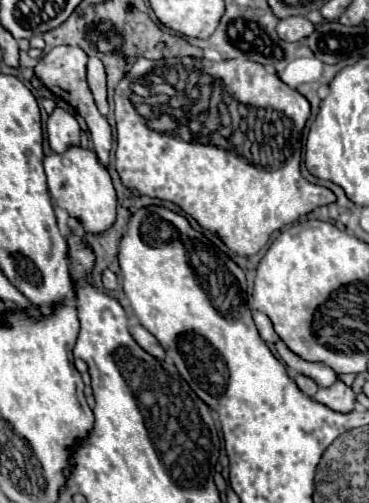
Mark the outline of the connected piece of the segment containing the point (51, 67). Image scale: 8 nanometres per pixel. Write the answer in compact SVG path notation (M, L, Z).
M60 45L60 47L54 47L52 51L48 51L38 61L38 65L34 67L34 73L36 73L36 79L42 81L56 97L62 97L68 105L72 105L76 109L78 115L84 117L84 121L86 121L86 125L90 129L92 141L94 141L94 151L98 155L98 161L100 161L100 165L106 167L108 165L108 159L110 159L110 149L112 149L112 129L110 129L106 117L98 113L96 103L94 103L94 97L92 97L92 91L88 89L86 63L88 63L88 55L80 47Z

